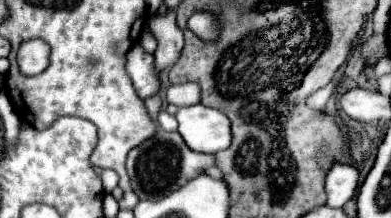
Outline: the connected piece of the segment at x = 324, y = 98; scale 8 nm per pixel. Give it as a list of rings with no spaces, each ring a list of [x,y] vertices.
[[[331,83],[331,85],[315,91],[315,93],[307,99],[309,107],[311,107],[313,111],[323,111],[325,105],[327,105],[327,101],[329,101],[329,97],[331,97],[331,93],[333,93],[333,89],[335,89],[335,87],[333,87],[333,83]]]

